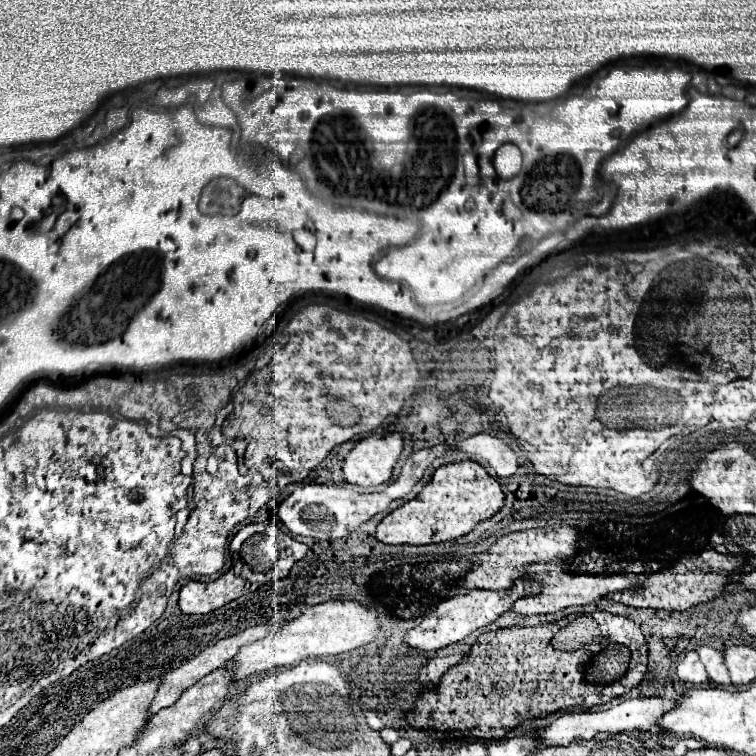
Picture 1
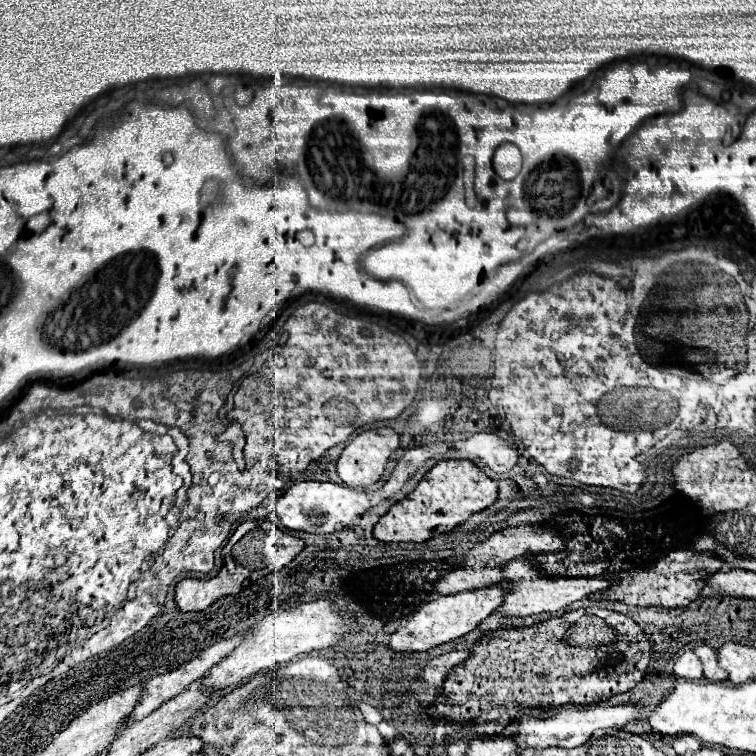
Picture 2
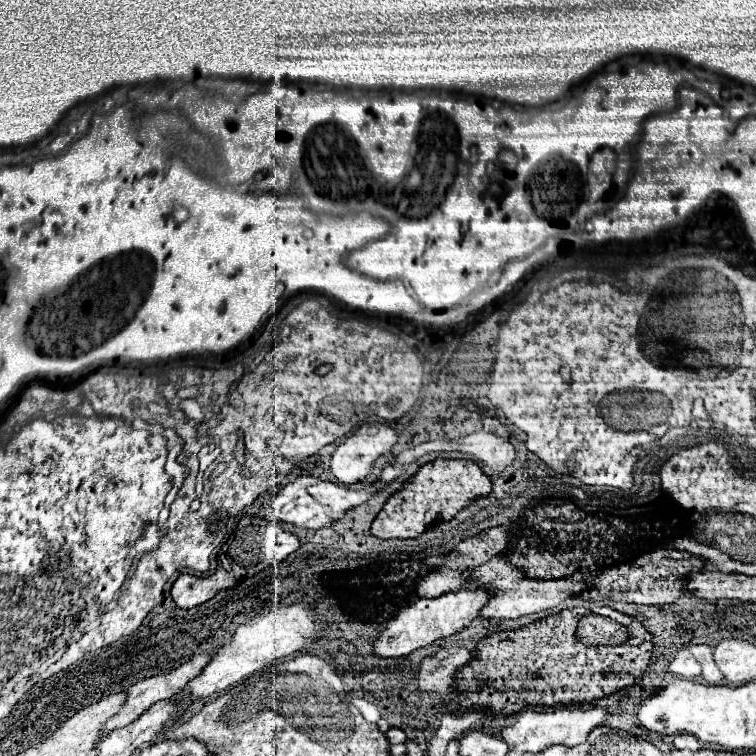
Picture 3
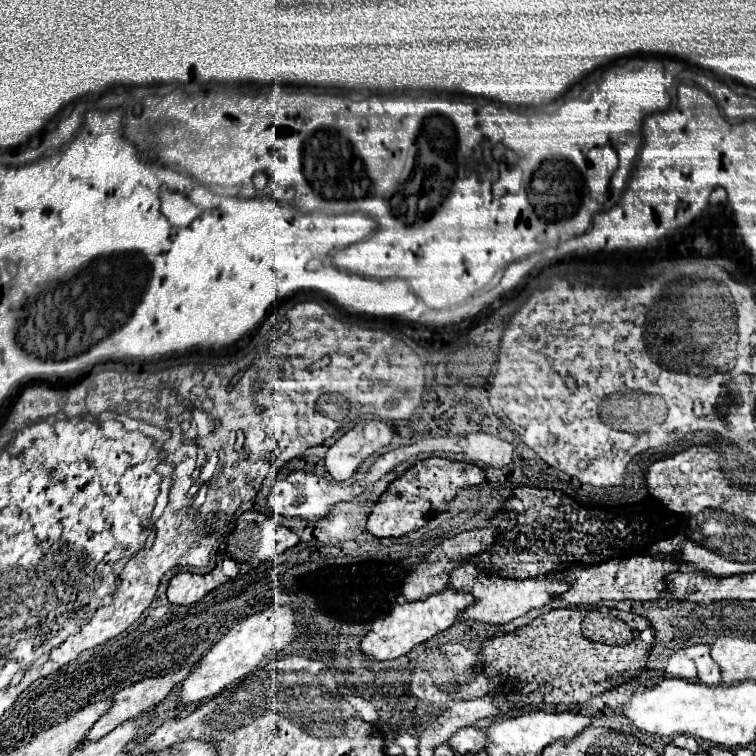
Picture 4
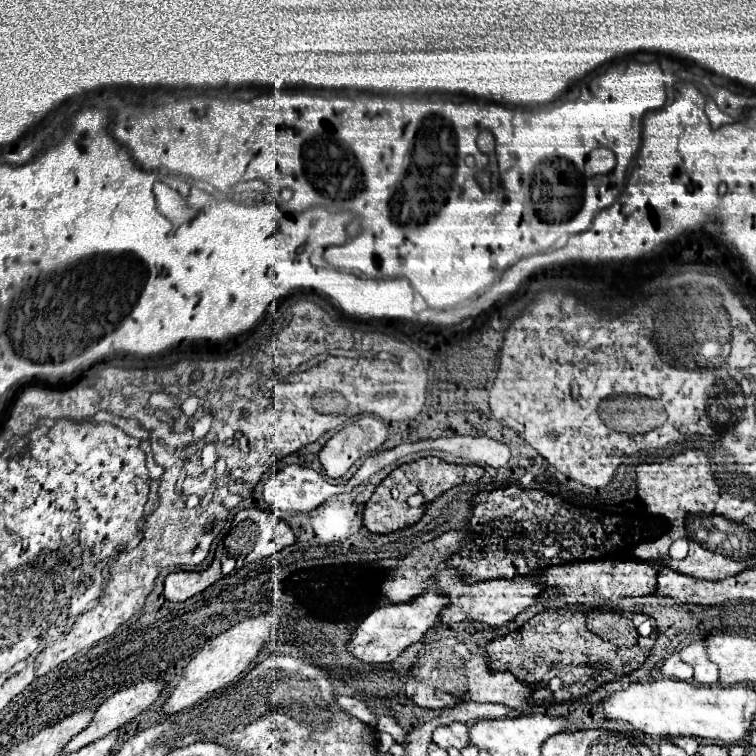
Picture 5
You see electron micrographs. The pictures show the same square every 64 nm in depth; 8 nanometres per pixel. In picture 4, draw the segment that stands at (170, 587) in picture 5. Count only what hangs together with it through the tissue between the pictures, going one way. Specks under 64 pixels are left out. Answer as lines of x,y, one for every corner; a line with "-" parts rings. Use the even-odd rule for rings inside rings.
214,570
208,574
180,572
172,576
166,596
172,604
192,604
192,602
198,602
216,586
218,586
218,576
214,576

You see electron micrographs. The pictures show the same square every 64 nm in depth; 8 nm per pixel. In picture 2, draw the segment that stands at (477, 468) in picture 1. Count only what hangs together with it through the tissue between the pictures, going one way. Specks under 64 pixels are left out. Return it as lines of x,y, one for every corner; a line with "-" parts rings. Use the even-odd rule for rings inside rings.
442,460
424,474
418,486
404,500
376,522
374,538
382,542
424,542
434,534
448,532
462,524
470,514
484,510
498,496
498,486
470,460

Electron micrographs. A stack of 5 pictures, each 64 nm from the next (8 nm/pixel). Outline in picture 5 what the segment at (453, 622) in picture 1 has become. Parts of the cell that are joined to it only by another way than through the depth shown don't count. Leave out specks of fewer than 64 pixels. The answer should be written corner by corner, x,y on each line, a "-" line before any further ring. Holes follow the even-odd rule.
430,588
428,592
416,596
408,602
380,606
352,628
352,636
346,644
348,652
362,662
378,662
378,664
394,662
394,658
400,656
406,646
418,642
426,634
428,628
438,624
438,612
446,604
448,604
446,596
442,592
438,592
436,588

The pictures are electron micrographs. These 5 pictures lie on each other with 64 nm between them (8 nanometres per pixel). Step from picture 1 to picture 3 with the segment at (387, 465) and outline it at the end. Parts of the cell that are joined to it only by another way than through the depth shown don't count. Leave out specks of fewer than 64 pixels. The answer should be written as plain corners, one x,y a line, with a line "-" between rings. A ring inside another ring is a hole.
362,424
336,448
330,458
330,470
344,484
358,482
370,474
374,460
380,454
390,452
394,444
396,432
388,424

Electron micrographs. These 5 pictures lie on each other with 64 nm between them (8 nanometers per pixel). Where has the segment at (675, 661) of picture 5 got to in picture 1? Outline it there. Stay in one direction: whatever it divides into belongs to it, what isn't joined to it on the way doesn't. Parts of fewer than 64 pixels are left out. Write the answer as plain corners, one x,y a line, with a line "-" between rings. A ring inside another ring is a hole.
694,650
686,652
682,656
682,660
678,662
676,666
676,676
684,682
690,682
690,684
700,684
700,682
708,682
708,676
706,676
706,670
700,662
700,658
696,656

